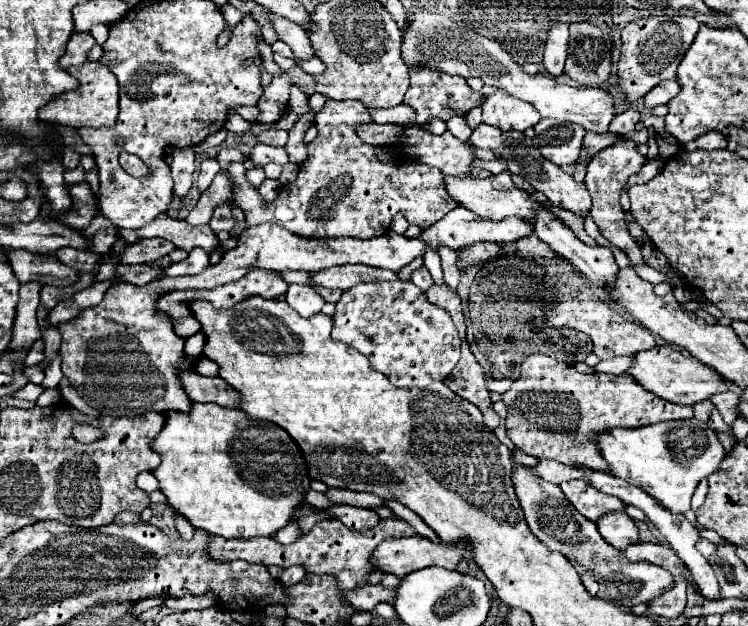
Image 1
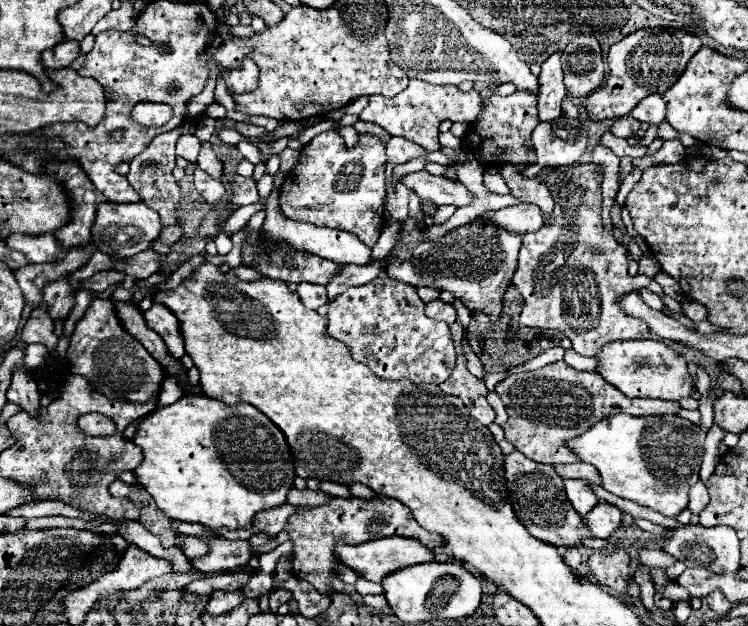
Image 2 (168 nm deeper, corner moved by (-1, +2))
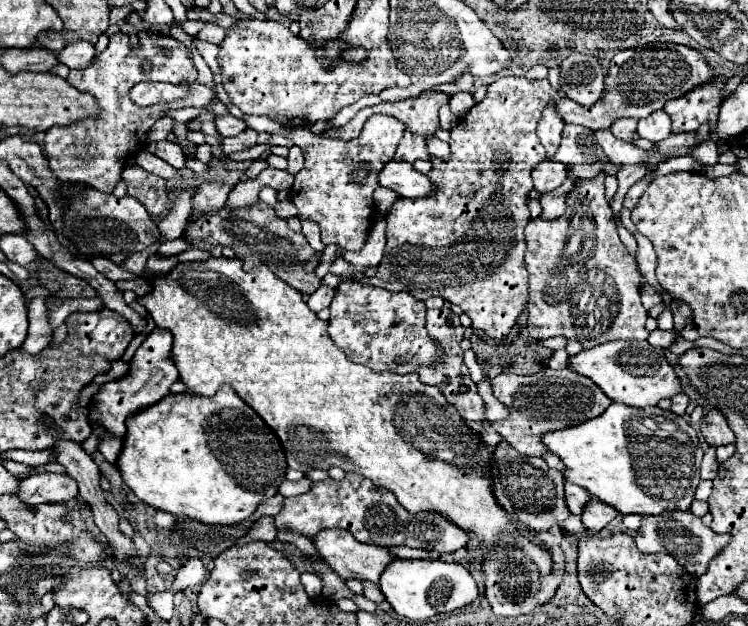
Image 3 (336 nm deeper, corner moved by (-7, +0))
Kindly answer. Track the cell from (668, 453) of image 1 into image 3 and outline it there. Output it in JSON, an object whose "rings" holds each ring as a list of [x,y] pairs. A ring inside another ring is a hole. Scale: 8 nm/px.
{"rings":[[[613,402],[603,416],[593,418],[591,422],[579,424],[575,428],[565,428],[559,432],[549,432],[543,436],[545,446],[557,454],[565,466],[565,478],[573,484],[583,486],[601,502],[617,508],[621,514],[641,514],[657,516],[669,510],[689,510],[695,490],[701,482],[699,466],[703,458],[703,438],[701,434],[683,418],[673,412],[665,412],[659,406],[631,408],[619,402]]]}

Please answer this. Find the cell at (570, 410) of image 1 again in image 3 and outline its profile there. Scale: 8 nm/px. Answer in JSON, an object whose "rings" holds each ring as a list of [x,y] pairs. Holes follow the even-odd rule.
{"rings":[[[543,368],[537,374],[519,376],[519,374],[499,374],[491,380],[493,394],[509,406],[511,414],[503,422],[493,422],[493,428],[523,456],[545,456],[547,446],[543,444],[543,434],[579,426],[587,420],[601,416],[609,398],[601,392],[601,388],[591,382],[591,378],[577,374],[571,368],[551,370]]]}

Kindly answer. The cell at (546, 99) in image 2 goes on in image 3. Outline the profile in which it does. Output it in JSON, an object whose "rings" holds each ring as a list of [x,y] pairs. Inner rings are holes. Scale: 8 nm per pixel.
{"rings":[[[553,100],[547,102],[547,106],[543,110],[543,116],[539,120],[539,126],[537,126],[537,136],[547,150],[547,158],[551,158],[551,154],[555,154],[555,150],[561,142],[563,126],[565,126],[565,122],[563,122],[561,114],[557,112],[557,104]]]}

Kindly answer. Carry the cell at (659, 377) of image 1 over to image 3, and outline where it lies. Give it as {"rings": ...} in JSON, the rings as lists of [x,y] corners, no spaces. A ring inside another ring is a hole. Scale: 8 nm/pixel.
{"rings":[[[615,340],[599,344],[591,350],[581,350],[577,356],[569,358],[569,366],[579,374],[597,382],[597,386],[613,400],[627,406],[645,408],[655,406],[663,398],[673,398],[683,392],[683,386],[673,372],[673,366],[667,362],[663,350],[651,346],[647,340]]]}

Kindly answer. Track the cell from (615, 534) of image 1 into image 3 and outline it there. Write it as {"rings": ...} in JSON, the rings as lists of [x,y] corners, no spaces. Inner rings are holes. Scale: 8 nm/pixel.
{"rings":[[[593,498],[593,500],[585,506],[581,520],[583,520],[583,524],[585,524],[585,528],[587,528],[589,532],[601,532],[617,514],[619,514],[619,512],[617,512],[615,508],[611,508],[611,506],[607,506],[607,504],[599,502],[597,498]]]}

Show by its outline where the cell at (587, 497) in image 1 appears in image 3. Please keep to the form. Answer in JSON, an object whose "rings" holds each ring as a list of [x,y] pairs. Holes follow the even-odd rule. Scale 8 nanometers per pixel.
{"rings":[[[567,482],[565,484],[565,498],[567,498],[567,508],[575,516],[581,516],[585,504],[591,500],[591,494],[587,494],[587,490],[583,490],[581,486],[575,486],[575,484]]]}

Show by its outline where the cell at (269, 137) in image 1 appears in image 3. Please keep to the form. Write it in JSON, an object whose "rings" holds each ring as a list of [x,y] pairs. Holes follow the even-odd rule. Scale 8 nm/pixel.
{"rings":[[[231,114],[217,116],[215,126],[221,132],[221,136],[237,136],[237,134],[241,134],[247,128],[247,124],[243,120],[239,120],[239,118],[231,116]]]}

